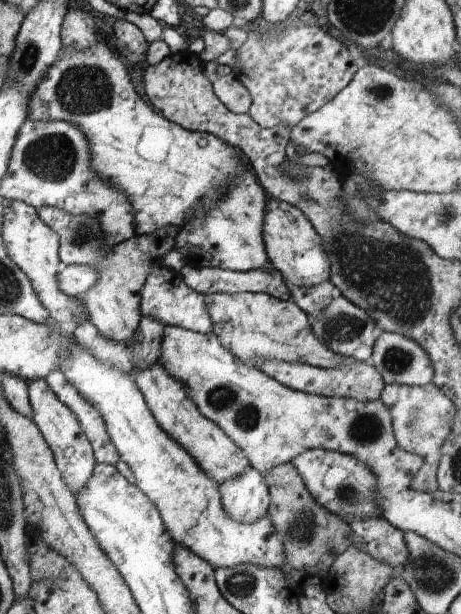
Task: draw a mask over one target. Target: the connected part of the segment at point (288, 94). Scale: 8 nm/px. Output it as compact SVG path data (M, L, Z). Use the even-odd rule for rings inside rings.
M287 21L284 23L284 31L275 38L269 38L266 35L259 35L258 30L254 32L249 32L248 38L236 52L238 64L233 68L233 74L247 87L247 90L251 93L252 103L250 109L248 110L249 116L261 127L264 129L273 128L279 125L286 127L294 127L296 124L299 124L300 120L303 120L308 114L315 112L318 108L321 108L324 104L327 104L332 98L335 98L345 88L353 75L358 71L357 63L355 58L351 56L351 52L347 49L347 46L341 44L341 42L325 33L320 27L316 26L299 26L299 22Z

